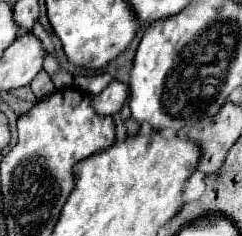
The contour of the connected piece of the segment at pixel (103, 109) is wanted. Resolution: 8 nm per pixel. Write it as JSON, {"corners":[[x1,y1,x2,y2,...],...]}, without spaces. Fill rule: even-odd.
{"corners":[[112,80,112,82,102,90,102,94,94,96,92,106,94,106,94,110,96,110,98,114,112,116,112,114,120,112,120,108,122,108,126,96,128,96,126,84,118,82,118,80]]}

